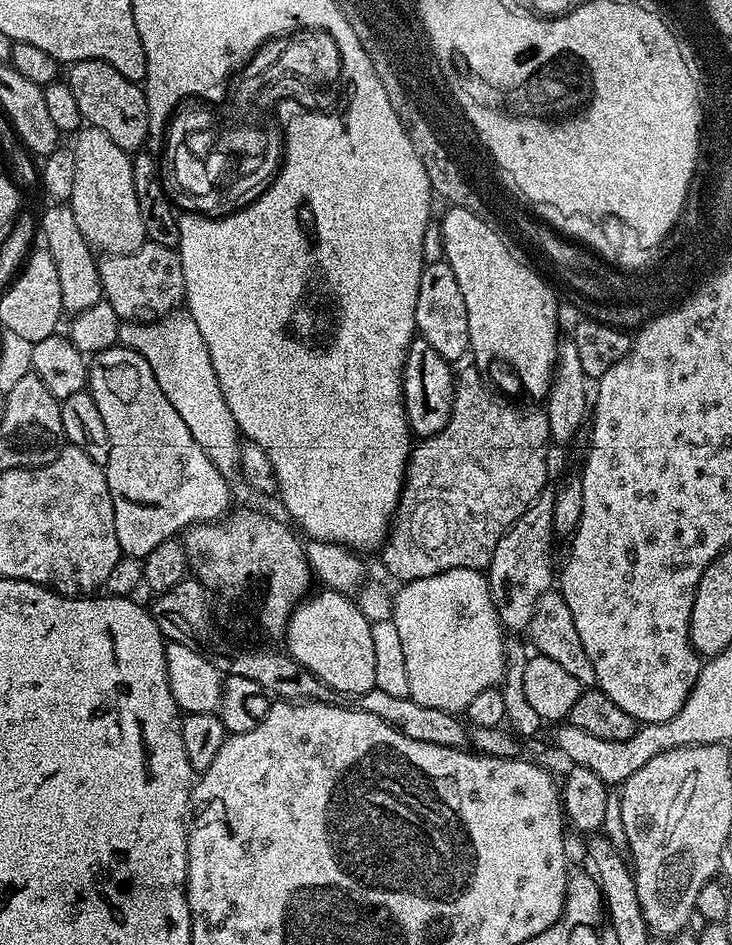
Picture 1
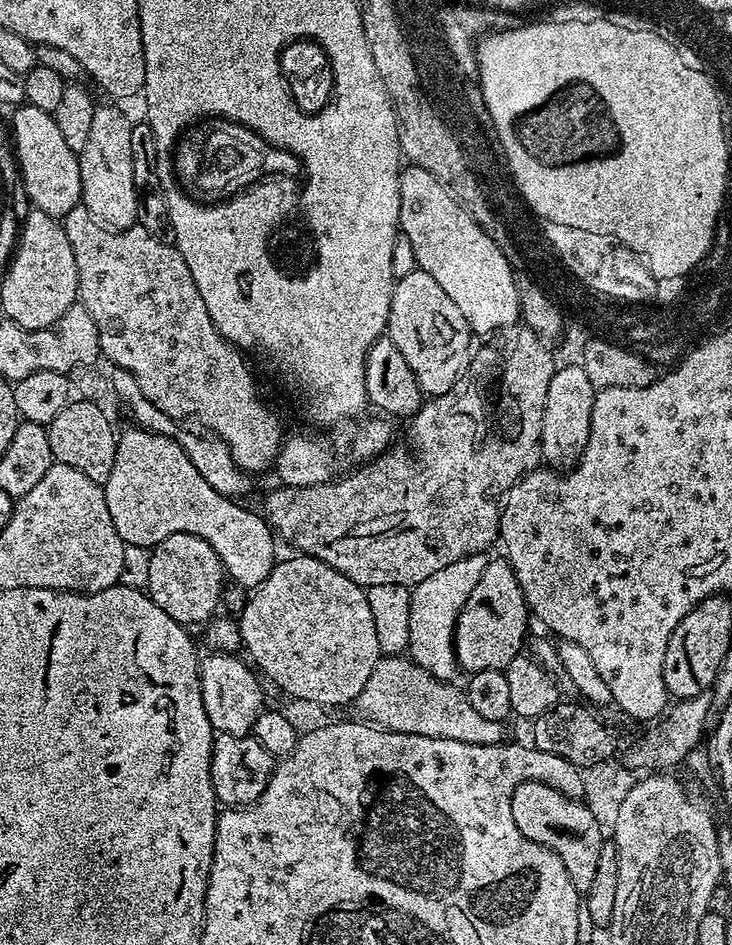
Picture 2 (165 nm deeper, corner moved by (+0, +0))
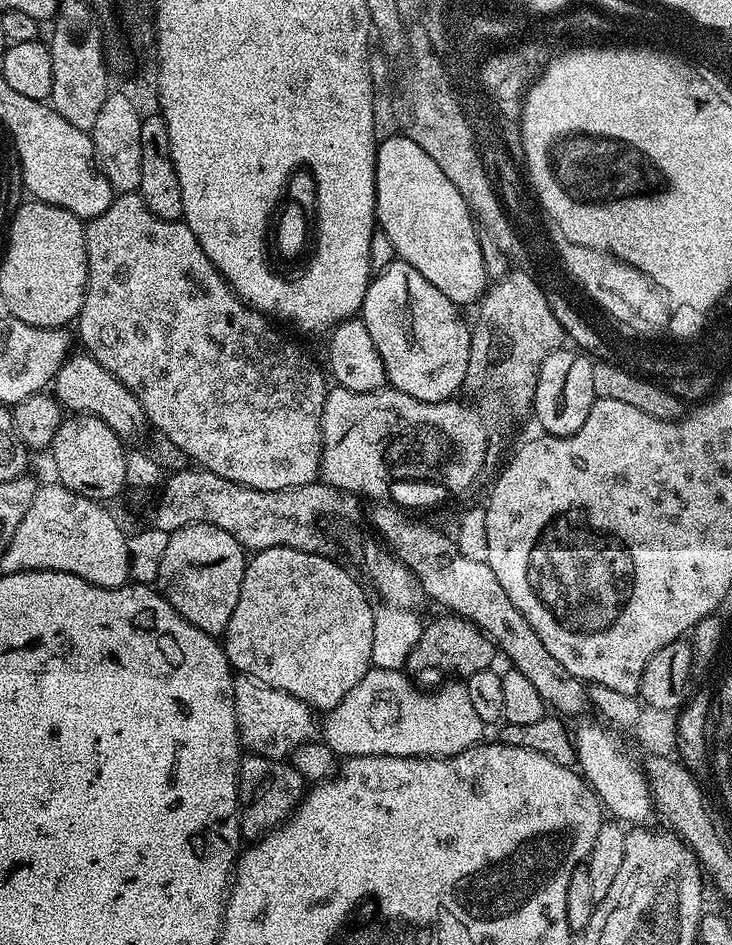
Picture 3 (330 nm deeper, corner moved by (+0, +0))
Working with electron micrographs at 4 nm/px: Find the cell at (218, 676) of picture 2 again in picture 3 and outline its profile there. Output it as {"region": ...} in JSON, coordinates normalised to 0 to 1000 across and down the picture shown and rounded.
{"region":[[[324,714],[317,722],[320,730],[320,751],[328,774],[329,788],[346,800],[361,800],[373,806],[398,801],[408,787],[422,786],[433,778],[428,750],[407,739],[391,734],[378,728],[352,722],[346,715]]]}

